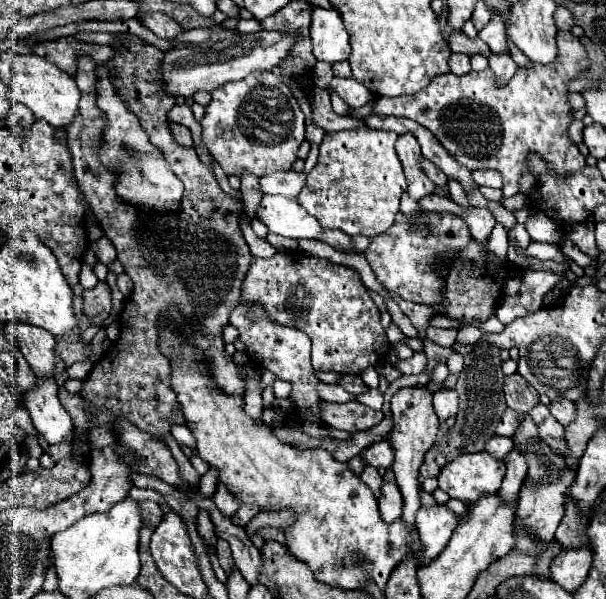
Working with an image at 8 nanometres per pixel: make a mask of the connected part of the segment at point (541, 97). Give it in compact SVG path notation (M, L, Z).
M557 32L557 46L559 46L559 54L557 54L557 58L555 58L555 62L553 64L547 64L547 66L543 66L543 64L531 64L531 68L519 68L517 70L517 74L507 82L507 84L503 84L503 86L499 86L499 84L495 84L495 80L493 80L493 72L491 70L483 70L483 72L469 72L469 74L465 74L465 76L455 76L455 74L441 74L441 76L435 76L433 80L431 80L431 84L423 90L423 92L417 92L415 96L401 96L401 98L377 98L375 102L373 102L373 110L371 110L371 114L377 114L377 116L403 116L403 118L411 118L411 120L415 120L415 122L419 122L421 126L425 126L427 130L431 130L433 132L433 136L443 144L443 148L451 154L451 156L455 156L455 160L459 162L459 164L463 164L467 170L471 170L471 172L475 172L475 170L481 170L481 168L493 168L493 170L497 170L497 172L501 172L501 176L503 176L503 196L505 198L509 198L509 196L515 196L515 194L519 194L519 180L521 180L521 176L523 174L527 174L527 172L531 172L529 170L529 154L537 154L545 164L547 164L547 168L551 168L553 172L555 172L555 176L557 178L567 178L571 172L579 172L579 170L583 170L585 168L585 158L581 156L581 152L577 150L577 146L569 140L569 136L567 136L567 126L571 124L571 106L569 106L569 102L567 102L567 98L565 98L565 94L567 94L567 82L569 80L573 80L575 76L577 76L577 72L581 72L581 70L585 70L587 68L587 52L585 52L585 48L581 46L581 42L571 34L571 32Z

